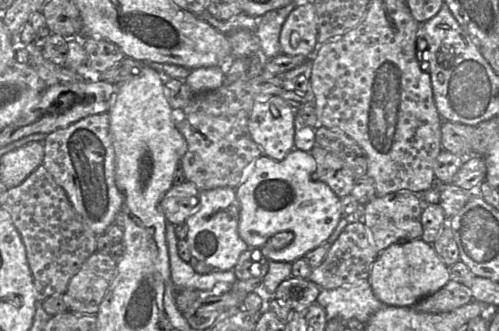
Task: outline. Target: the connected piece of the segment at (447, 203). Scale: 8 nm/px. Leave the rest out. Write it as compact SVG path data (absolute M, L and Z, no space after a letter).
M435 182L431 188L418 195L421 196L424 204L440 206L446 218L457 214L472 197L468 190L442 182Z

